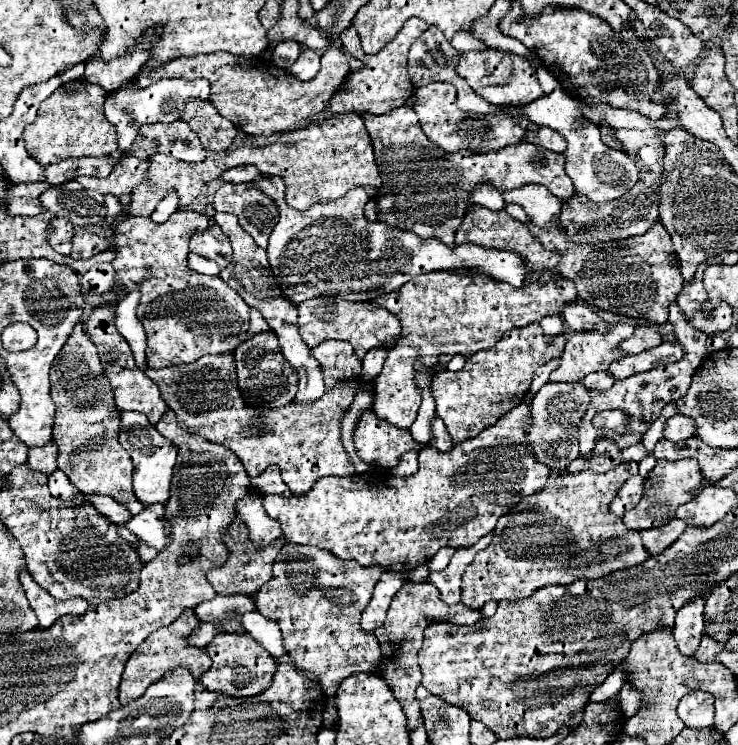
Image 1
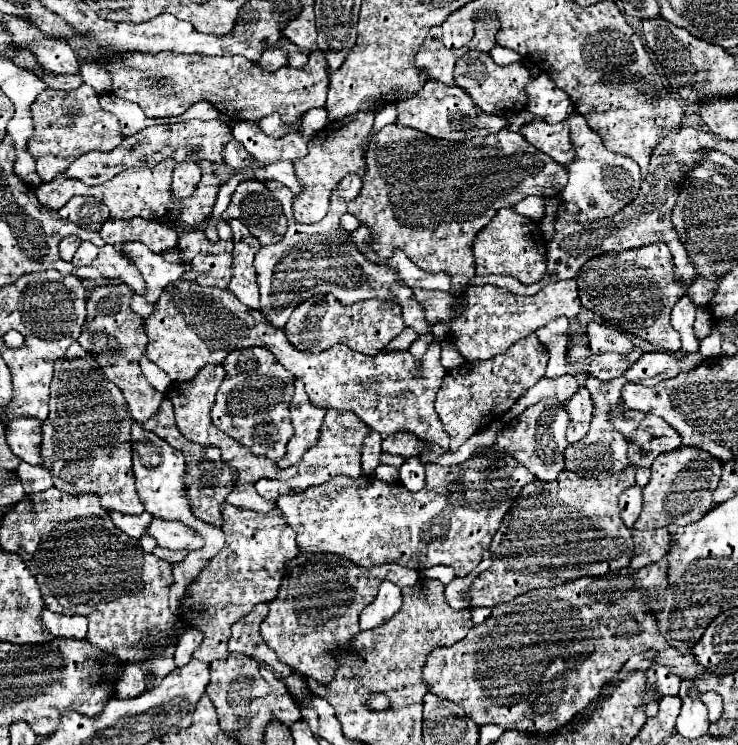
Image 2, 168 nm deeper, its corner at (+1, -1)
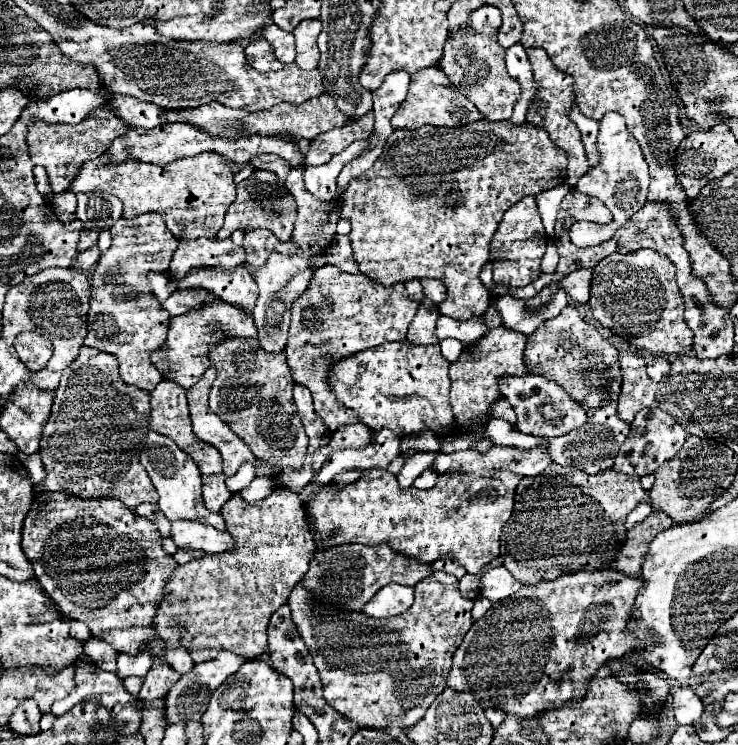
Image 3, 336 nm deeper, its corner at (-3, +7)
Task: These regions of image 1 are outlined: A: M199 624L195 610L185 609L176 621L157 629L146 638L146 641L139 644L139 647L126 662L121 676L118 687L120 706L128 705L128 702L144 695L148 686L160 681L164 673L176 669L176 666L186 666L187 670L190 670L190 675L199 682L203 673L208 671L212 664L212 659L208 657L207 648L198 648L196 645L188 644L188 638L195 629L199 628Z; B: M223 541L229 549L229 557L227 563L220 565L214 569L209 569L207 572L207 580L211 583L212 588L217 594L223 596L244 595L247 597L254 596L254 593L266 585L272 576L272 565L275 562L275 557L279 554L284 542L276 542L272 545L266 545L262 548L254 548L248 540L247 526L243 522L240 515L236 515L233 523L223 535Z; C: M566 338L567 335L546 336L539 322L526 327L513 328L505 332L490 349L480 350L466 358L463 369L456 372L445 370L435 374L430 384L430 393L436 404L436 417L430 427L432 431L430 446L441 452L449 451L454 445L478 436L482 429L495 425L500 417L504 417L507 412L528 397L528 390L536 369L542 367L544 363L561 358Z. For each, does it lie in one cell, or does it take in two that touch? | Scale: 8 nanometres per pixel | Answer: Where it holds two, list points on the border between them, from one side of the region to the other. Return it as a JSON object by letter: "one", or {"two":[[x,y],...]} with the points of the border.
{"A":"one","B":"one","C":{"two":[[436,416],[443,421],[448,430],[448,435],[454,444]]}}

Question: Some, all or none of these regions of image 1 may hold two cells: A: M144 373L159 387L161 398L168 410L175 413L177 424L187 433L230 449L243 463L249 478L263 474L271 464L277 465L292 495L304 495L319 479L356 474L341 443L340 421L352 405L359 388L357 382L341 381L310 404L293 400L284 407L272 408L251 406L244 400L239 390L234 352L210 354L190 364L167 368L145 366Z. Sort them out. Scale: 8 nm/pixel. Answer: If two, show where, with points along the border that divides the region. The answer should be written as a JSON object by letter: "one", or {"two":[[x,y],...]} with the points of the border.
{"A":"one"}

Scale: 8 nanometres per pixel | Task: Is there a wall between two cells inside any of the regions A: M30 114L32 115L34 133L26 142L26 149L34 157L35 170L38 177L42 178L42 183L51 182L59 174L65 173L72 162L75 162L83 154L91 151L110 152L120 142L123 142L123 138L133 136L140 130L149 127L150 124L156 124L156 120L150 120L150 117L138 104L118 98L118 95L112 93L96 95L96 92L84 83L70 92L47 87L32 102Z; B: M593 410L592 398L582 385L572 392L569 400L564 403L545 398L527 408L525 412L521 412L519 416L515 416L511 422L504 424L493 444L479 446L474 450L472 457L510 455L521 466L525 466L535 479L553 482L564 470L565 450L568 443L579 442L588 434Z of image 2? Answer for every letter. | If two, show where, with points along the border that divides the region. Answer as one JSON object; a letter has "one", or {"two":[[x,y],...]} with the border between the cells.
{"A":{"two":[[99,95],[99,104],[118,120],[118,128],[124,137]]},"B":{"two":[[563,403],[562,405],[567,414],[565,438],[569,442]]}}

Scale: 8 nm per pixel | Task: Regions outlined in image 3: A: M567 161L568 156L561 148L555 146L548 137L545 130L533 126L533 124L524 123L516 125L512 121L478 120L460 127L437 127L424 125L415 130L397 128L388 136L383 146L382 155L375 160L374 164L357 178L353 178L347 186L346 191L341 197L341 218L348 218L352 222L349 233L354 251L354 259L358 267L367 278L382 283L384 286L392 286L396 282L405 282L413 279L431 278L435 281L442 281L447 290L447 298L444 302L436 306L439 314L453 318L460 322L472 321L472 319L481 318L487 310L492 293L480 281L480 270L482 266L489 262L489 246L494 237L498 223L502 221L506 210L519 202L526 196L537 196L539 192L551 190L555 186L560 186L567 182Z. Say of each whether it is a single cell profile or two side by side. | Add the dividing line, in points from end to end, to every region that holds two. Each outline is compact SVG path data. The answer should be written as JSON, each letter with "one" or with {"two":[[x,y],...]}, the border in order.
{"A":"one"}

